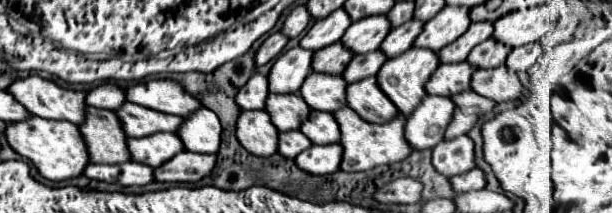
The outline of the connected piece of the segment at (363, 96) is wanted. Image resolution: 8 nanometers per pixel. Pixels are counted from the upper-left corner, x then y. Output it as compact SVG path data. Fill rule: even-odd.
M368 77L346 87L348 107L354 109L368 123L388 123L398 117L398 109L376 87L376 79Z

